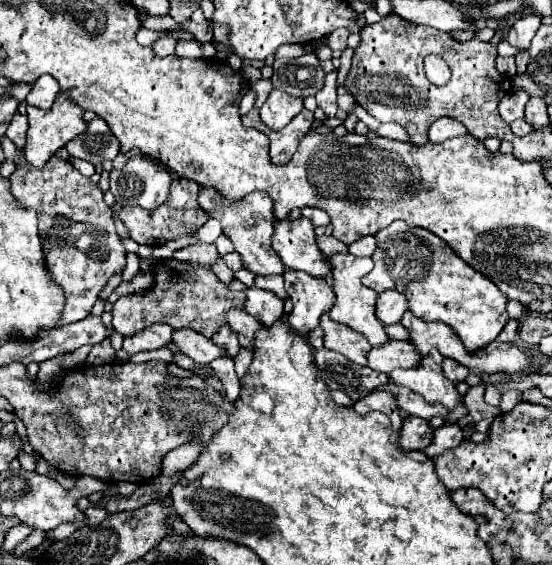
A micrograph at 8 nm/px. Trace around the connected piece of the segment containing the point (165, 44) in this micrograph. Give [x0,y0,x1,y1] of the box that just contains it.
[151,38,177,58]

